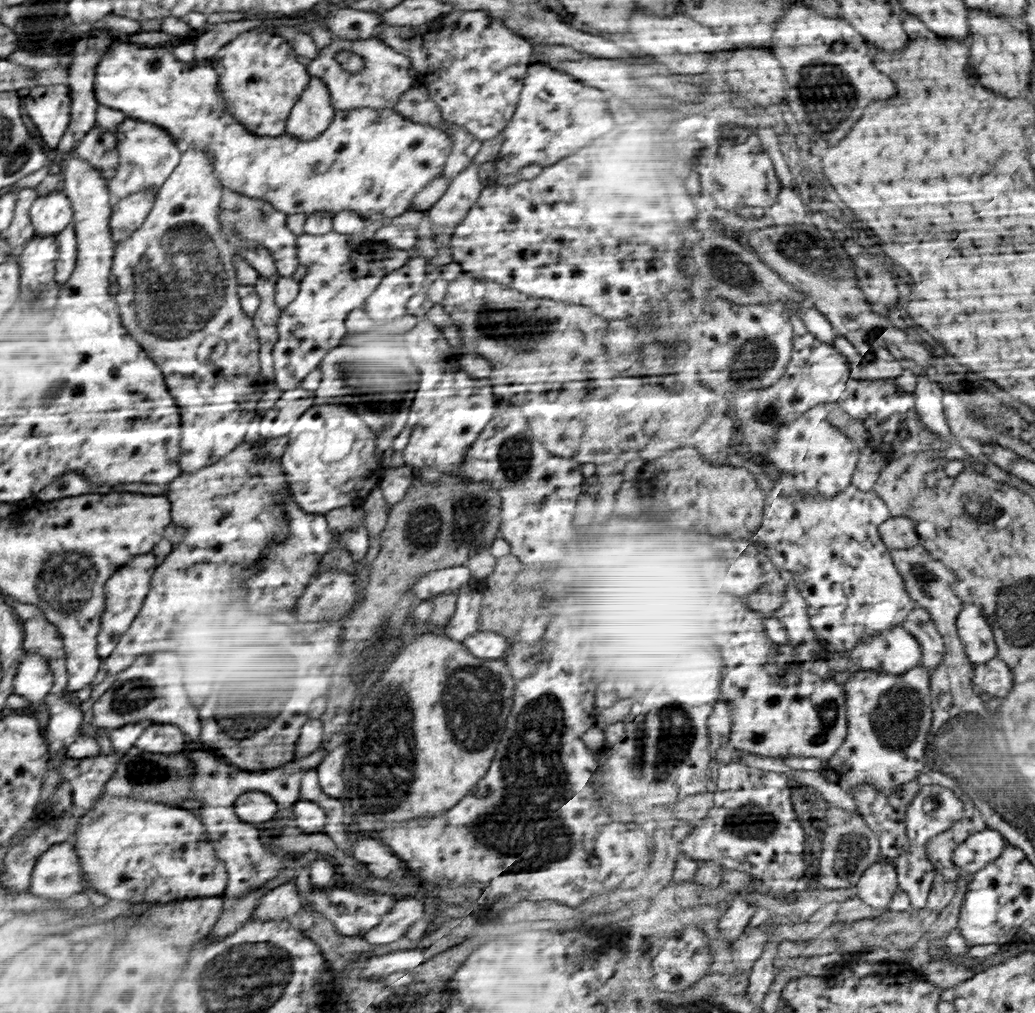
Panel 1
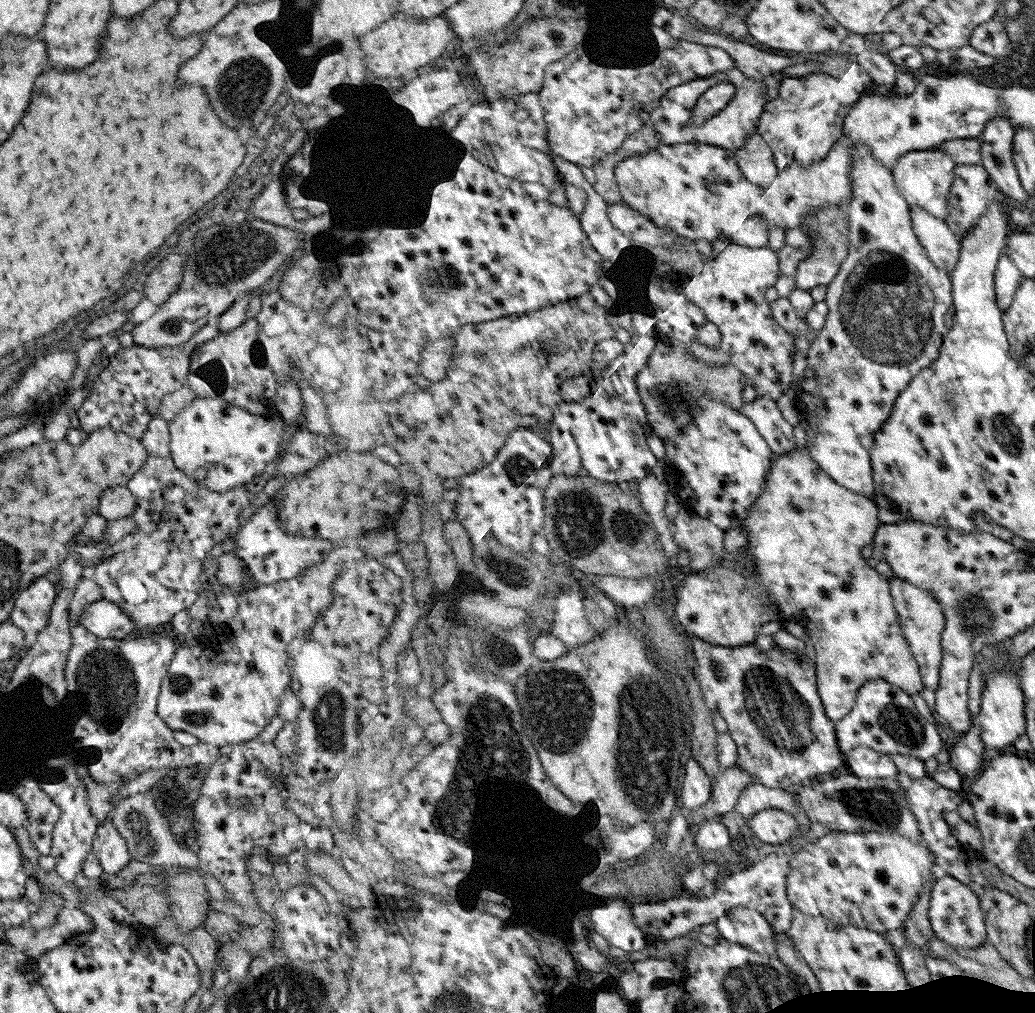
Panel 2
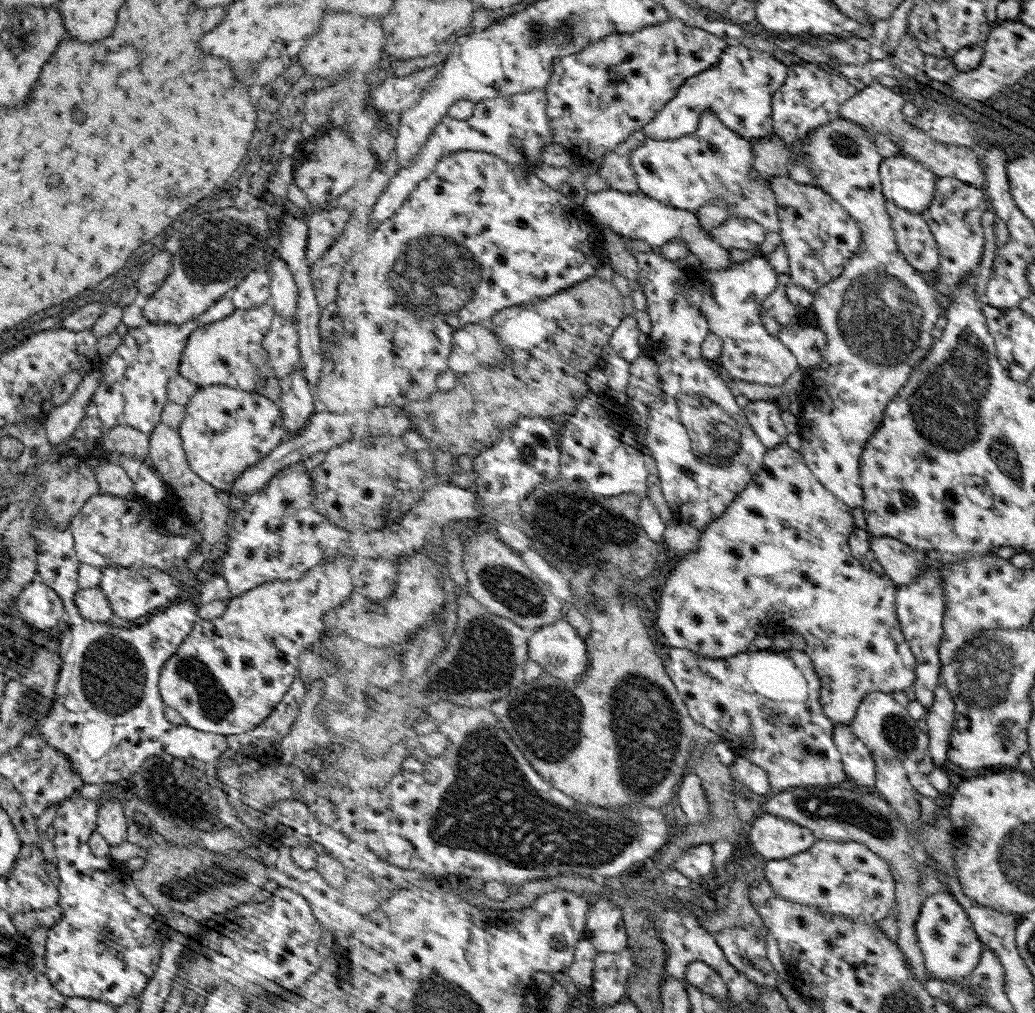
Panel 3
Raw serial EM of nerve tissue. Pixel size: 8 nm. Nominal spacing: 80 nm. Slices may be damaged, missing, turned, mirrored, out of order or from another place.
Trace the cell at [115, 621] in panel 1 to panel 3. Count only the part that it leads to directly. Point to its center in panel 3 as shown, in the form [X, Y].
[961, 414]

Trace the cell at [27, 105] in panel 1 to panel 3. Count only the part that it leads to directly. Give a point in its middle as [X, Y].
[1028, 175]

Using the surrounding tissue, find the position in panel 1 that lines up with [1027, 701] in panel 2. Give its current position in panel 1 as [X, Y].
[7, 662]

